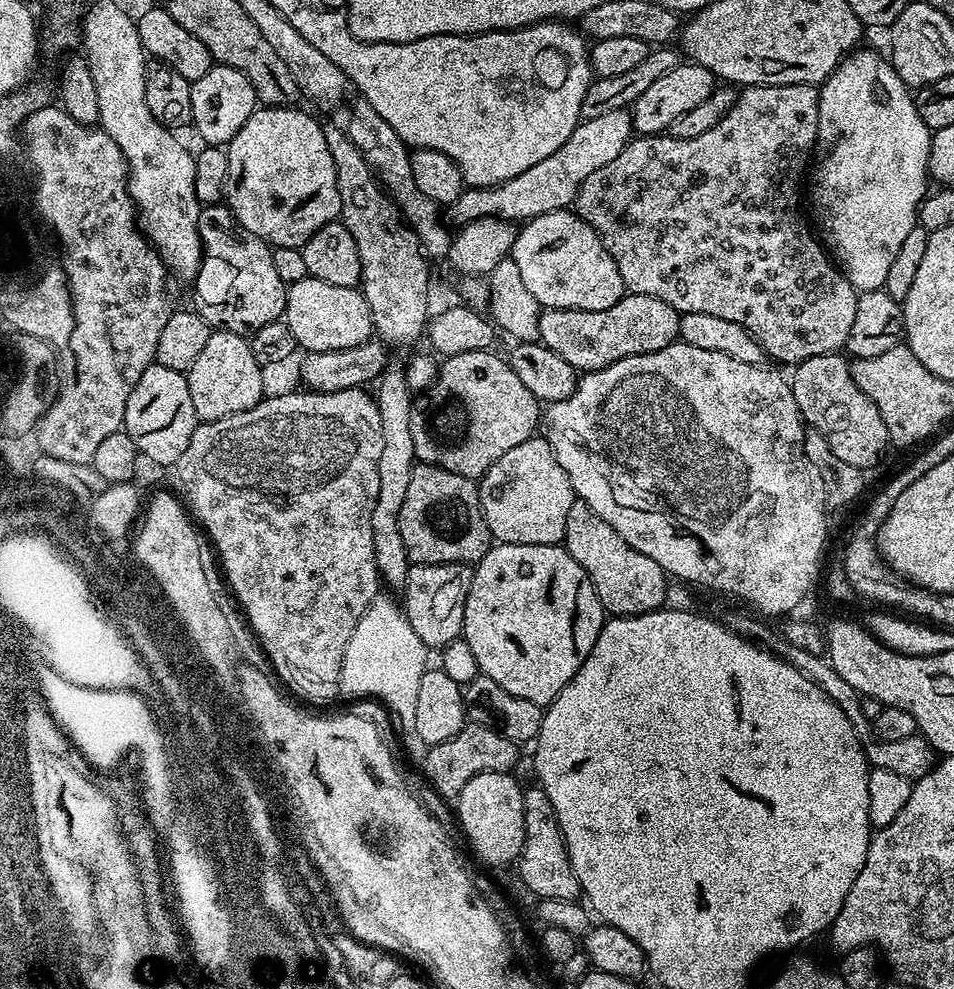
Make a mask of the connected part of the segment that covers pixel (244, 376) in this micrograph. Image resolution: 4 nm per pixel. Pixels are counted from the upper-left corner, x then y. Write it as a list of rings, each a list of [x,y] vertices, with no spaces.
[[[213,331],[210,342],[202,350],[194,366],[186,374],[190,386],[190,402],[194,402],[197,421],[217,420],[242,410],[250,410],[265,399],[265,369],[252,353],[249,341],[233,332]]]

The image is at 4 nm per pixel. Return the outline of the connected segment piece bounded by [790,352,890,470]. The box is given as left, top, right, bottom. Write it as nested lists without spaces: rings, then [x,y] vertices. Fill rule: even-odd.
[[[827,352],[795,365],[793,372],[796,373],[790,376],[794,402],[798,402],[805,425],[818,429],[830,450],[834,450],[842,462],[868,470],[890,448],[886,422],[882,422],[878,406],[874,406],[874,402],[858,390],[858,382],[854,382],[852,377],[852,365],[842,357],[840,352]]]

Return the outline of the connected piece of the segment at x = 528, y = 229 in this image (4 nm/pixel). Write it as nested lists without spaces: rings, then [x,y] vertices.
[[[559,208],[527,221],[517,231],[510,259],[518,266],[526,290],[544,310],[610,310],[626,295],[614,258],[610,258],[595,230],[572,210]]]

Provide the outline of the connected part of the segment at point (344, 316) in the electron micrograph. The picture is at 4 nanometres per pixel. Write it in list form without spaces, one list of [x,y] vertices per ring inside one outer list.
[[[308,275],[302,282],[287,285],[288,297],[282,320],[294,334],[297,345],[308,352],[346,350],[373,339],[372,315],[359,287],[330,286]]]

